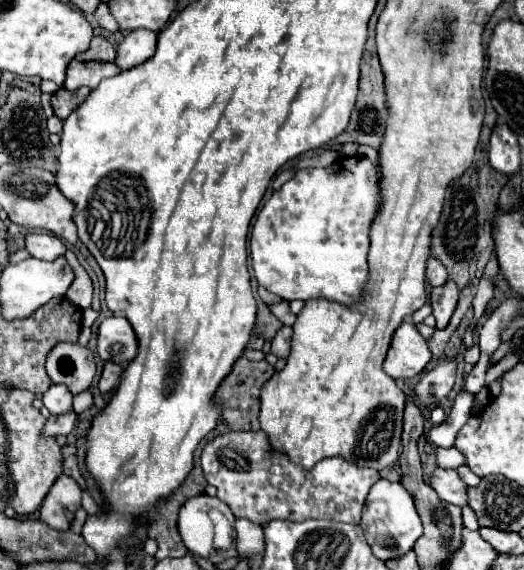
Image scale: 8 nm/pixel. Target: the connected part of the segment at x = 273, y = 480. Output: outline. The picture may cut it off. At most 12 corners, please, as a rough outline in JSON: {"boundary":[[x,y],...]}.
{"boundary":[[230,431],[202,469],[236,517],[360,523],[378,471],[312,469],[264,431]]}

